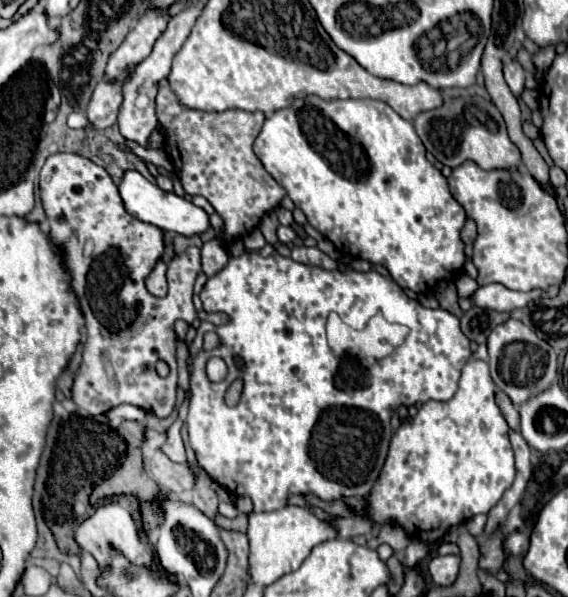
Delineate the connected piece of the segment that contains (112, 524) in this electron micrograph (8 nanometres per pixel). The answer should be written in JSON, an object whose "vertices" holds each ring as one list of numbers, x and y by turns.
{"vertices":[[119,501,101,503,89,519,85,519,83,523,77,525,77,529,75,529,75,541,77,541,77,545,83,551,89,551,97,559,97,563,101,567,109,563,109,551,107,551,109,545,113,545,115,549,119,549,131,561,131,565,133,565,131,569,137,569,141,565,151,565,151,557,149,557,149,551,147,551,149,547,143,545,141,539,139,539,139,529,137,529,135,517]]}

